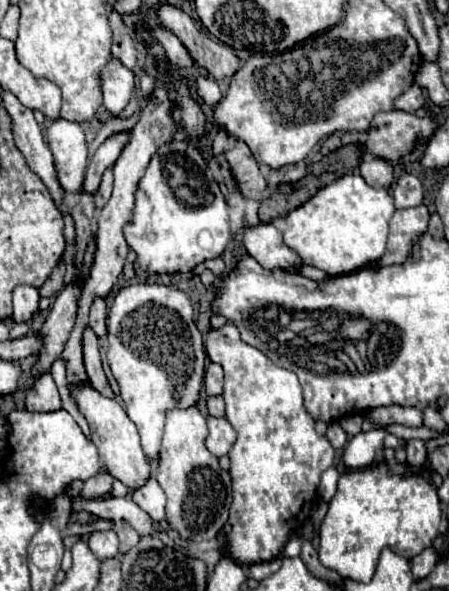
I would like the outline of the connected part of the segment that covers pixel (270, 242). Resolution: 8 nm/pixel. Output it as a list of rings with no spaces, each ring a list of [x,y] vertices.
[[[273,224],[245,228],[245,248],[267,270],[297,272],[305,262],[285,242],[283,234]]]

